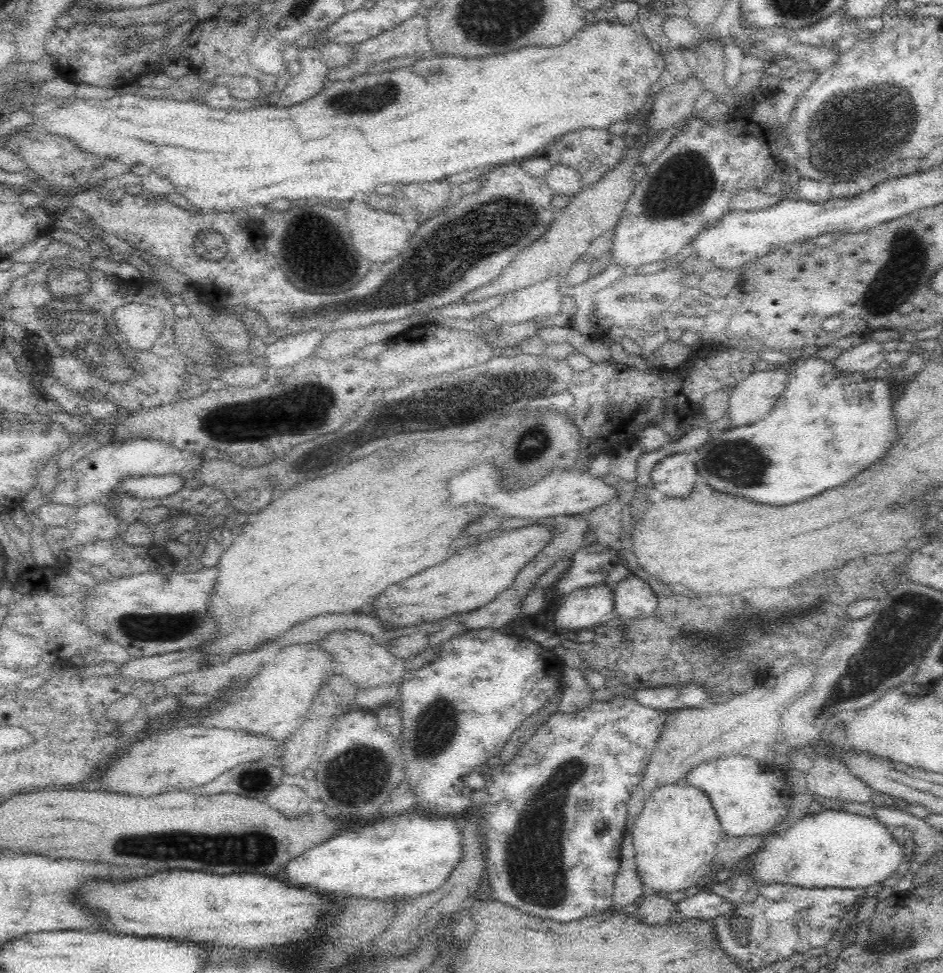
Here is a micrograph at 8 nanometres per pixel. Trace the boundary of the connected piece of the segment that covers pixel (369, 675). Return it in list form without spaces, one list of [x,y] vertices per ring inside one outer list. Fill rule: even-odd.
[[[344,630],[344,632],[330,634],[328,638],[320,640],[318,644],[331,655],[337,672],[354,682],[358,690],[401,680],[403,672],[410,667],[409,661],[393,656],[387,650],[384,642],[374,642],[372,638],[373,636],[368,636],[358,630],[350,630],[350,632]]]

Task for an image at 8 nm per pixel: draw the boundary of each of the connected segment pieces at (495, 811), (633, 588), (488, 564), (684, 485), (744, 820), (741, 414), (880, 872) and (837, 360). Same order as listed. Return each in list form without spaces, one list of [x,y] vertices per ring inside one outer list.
[[[630,693],[608,701],[594,700],[582,710],[552,714],[510,764],[492,770],[492,778],[486,780],[483,789],[474,790],[471,801],[478,813],[482,813],[487,881],[496,900],[500,898],[500,902],[530,916],[558,922],[572,922],[612,906],[626,806],[650,762],[668,713],[641,705]]]
[[[630,574],[613,586],[614,615],[619,619],[640,619],[651,616],[658,606],[652,587],[640,576]]]
[[[544,523],[532,524],[490,538],[476,546],[462,548],[460,554],[450,556],[446,562],[428,568],[426,572],[414,574],[400,584],[388,586],[386,592],[382,592],[382,596],[378,596],[378,600],[372,604],[372,612],[375,618],[386,624],[388,630],[392,630],[480,608],[492,602],[502,590],[506,590],[514,582],[517,572],[540,554],[542,548],[552,540],[552,536],[561,530],[562,524],[559,529]]]
[[[674,453],[654,463],[650,471],[657,497],[686,498],[698,482],[695,463],[688,461],[687,453]]]
[[[740,754],[724,755],[722,758],[698,764],[686,774],[686,782],[708,794],[722,824],[722,830],[728,836],[754,836],[770,832],[788,816],[790,803],[795,795],[788,789],[784,780],[778,782],[778,778],[774,778],[772,767],[766,766],[764,772],[762,764]]]
[[[761,366],[741,380],[729,392],[728,415],[736,426],[754,424],[772,410],[786,390],[786,368],[769,369]]]
[[[822,808],[818,814],[808,814],[800,822],[796,822],[784,834],[770,834],[762,848],[750,855],[749,874],[758,882],[782,882],[782,884],[796,884],[804,888],[868,888],[868,886],[882,884],[892,876],[904,858],[903,843],[897,841],[888,832],[885,824],[876,817],[870,818],[842,810]]]
[[[864,338],[857,346],[841,345],[840,354],[831,359],[834,368],[842,372],[868,372],[874,370],[882,364],[884,355],[882,355],[882,343],[873,338]]]

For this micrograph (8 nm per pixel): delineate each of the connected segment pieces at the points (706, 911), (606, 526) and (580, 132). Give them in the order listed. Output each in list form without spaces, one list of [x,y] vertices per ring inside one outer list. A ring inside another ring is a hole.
[[[701,891],[690,896],[678,904],[678,912],[682,918],[714,918],[721,914],[728,914],[735,906],[723,896]]]
[[[614,497],[606,504],[597,506],[587,512],[578,514],[590,524],[589,530],[596,533],[597,542],[615,546],[618,544],[620,532],[622,531],[622,508],[624,503],[619,497]]]
[[[581,128],[560,136],[552,145],[545,148],[544,156],[554,164],[561,164],[576,170],[582,180],[582,190],[590,188],[590,184],[602,180],[619,163],[620,157],[626,154],[628,140],[615,136],[607,129]]]

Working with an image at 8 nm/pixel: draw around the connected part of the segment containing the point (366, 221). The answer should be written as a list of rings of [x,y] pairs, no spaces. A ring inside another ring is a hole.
[[[352,200],[348,210],[348,228],[354,240],[354,248],[360,252],[360,256],[372,260],[372,262],[384,262],[388,258],[394,258],[398,254],[402,254],[406,250],[408,238],[412,234],[408,234],[408,230],[404,227],[404,220],[398,214],[386,214],[386,212],[378,212],[368,208],[362,202]]]

